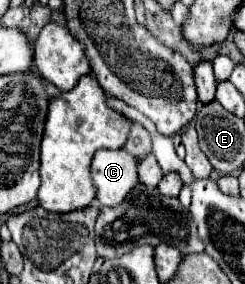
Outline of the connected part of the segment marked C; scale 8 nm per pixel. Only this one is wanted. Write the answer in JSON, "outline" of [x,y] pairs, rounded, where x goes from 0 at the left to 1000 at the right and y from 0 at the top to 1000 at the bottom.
{"outline":[[[408,525],[367,581],[408,722],[482,722],[563,644],[555,560],[506,525]]]}

